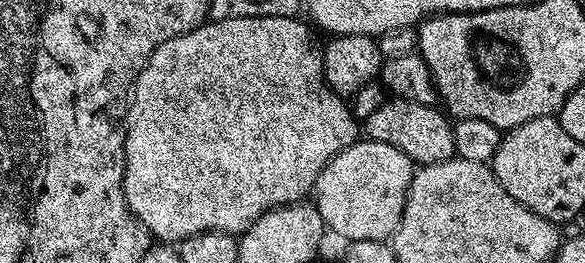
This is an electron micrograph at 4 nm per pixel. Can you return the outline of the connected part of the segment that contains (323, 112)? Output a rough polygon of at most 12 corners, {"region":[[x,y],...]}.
{"region":[[296,16],[208,20],[130,91],[153,239],[239,236],[362,130]]}

